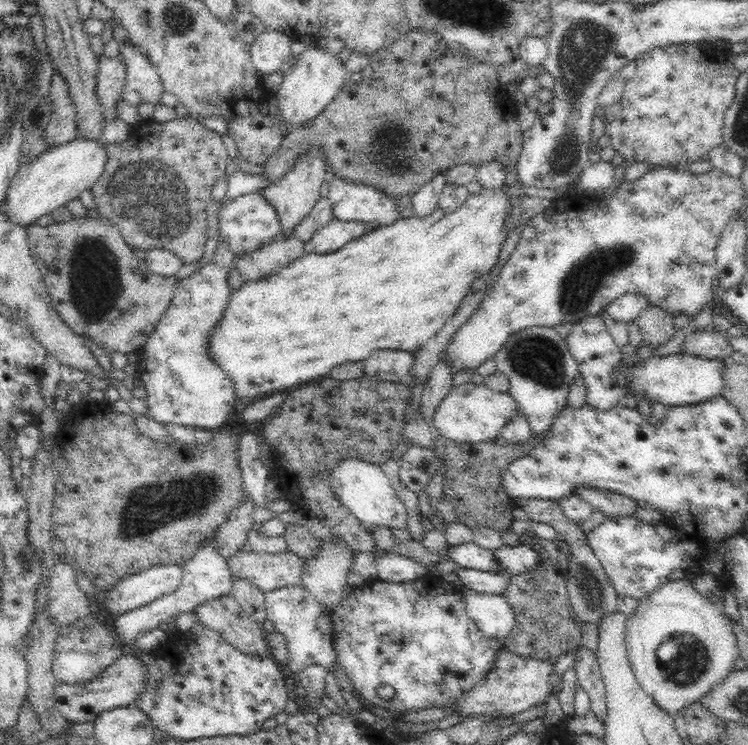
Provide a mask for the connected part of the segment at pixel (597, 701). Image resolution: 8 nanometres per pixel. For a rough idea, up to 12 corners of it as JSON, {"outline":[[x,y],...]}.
{"outline":[[582,645],[575,653],[577,684],[590,697],[590,712],[608,716],[597,656]]}

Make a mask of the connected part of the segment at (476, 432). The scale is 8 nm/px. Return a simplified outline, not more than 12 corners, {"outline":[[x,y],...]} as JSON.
{"outline":[[453,384],[436,404],[437,439],[492,441],[519,412],[508,392]]}

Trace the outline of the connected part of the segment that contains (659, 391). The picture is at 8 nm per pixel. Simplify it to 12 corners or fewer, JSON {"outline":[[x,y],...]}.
{"outline":[[683,350],[614,374],[672,407],[722,395],[725,362]]}

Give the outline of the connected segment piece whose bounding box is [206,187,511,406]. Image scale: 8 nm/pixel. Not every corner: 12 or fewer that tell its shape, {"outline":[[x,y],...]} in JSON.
{"outline":[[502,187],[231,290],[242,406],[412,352],[506,240]]}

